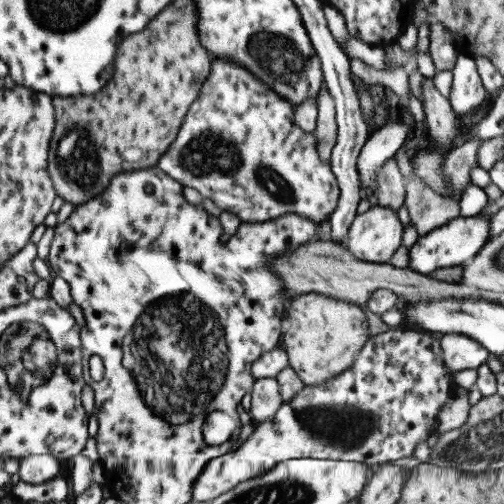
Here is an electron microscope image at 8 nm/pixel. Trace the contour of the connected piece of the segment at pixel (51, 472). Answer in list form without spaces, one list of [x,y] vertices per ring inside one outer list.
[[[49,454],[29,455],[19,459],[18,471],[14,479],[29,484],[39,484],[51,480],[59,474],[60,462]]]

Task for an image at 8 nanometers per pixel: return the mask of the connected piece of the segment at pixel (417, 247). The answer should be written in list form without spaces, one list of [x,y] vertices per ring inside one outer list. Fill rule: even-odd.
[[[480,213],[472,217],[459,216],[423,236],[418,236],[413,246],[409,248],[407,268],[427,276],[433,270],[465,264],[486,244],[486,235],[489,229],[487,223],[489,223],[489,218],[483,218]]]

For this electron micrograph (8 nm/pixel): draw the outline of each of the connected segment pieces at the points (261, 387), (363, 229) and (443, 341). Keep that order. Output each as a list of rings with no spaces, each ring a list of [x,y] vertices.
[[[273,378],[255,380],[250,390],[249,416],[252,422],[263,422],[271,419],[281,406],[279,385]]]
[[[375,205],[355,215],[343,245],[357,260],[388,263],[401,245],[402,229],[396,211]]]
[[[445,334],[439,336],[439,339],[441,360],[451,381],[457,372],[481,366],[489,356],[489,352],[481,344],[463,334]]]

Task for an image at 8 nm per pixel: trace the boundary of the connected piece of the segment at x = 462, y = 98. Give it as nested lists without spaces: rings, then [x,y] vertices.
[[[456,55],[456,61],[450,71],[452,83],[446,100],[450,103],[453,113],[457,116],[473,111],[488,97],[477,74],[474,59]]]

